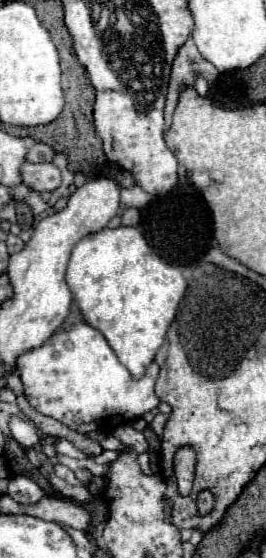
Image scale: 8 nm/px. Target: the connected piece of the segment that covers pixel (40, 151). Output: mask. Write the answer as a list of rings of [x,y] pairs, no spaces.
[[[37,142],[33,148],[29,148],[25,160],[27,162],[51,162],[55,158],[55,150],[43,142]]]

